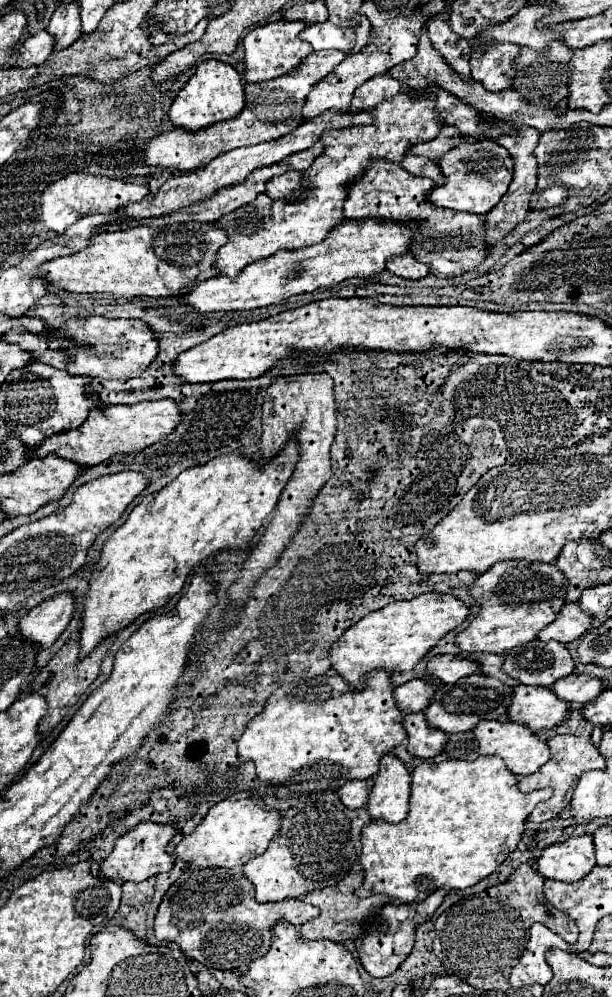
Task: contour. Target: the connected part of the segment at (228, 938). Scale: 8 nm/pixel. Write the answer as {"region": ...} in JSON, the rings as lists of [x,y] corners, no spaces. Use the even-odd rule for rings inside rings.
{"region":[[[190,867],[164,895],[154,931],[162,941],[174,941],[192,959],[200,961],[210,969],[242,969],[250,961],[266,955],[272,943],[272,927],[278,921],[292,925],[304,925],[318,917],[318,907],[308,905],[300,899],[258,903],[254,887],[246,881],[242,869],[220,869],[220,867]]]}

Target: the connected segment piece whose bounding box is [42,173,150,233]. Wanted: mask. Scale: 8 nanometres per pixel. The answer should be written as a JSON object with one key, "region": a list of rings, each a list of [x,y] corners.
{"region":[[[70,173],[66,177],[62,177],[60,181],[52,183],[44,195],[42,195],[42,221],[48,229],[56,231],[56,233],[64,233],[74,221],[86,217],[86,215],[108,215],[116,209],[120,209],[122,205],[126,205],[128,201],[142,201],[144,197],[148,197],[150,191],[142,185],[136,183],[126,183],[120,179],[110,179],[110,177],[102,177],[102,175],[88,175],[88,173]]]}

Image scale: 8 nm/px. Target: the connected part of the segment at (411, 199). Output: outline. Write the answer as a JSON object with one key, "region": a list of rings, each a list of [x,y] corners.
{"region":[[[372,161],[366,169],[366,173],[354,181],[354,185],[348,187],[348,199],[344,201],[344,215],[348,219],[382,219],[382,221],[394,221],[394,223],[406,223],[406,221],[416,221],[418,223],[418,233],[414,233],[414,241],[410,245],[410,253],[424,265],[430,267],[430,271],[474,271],[488,255],[490,255],[490,245],[486,243],[486,219],[474,213],[462,213],[462,211],[450,211],[450,209],[440,209],[430,205],[426,201],[426,193],[434,183],[426,177],[414,177],[408,171],[404,171],[400,165],[390,163],[390,161]]]}

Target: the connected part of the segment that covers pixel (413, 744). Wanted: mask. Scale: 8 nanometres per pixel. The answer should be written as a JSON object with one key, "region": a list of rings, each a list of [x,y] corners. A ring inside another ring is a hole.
{"region":[[[410,713],[404,719],[404,727],[408,731],[408,751],[414,757],[436,757],[444,751],[448,735],[440,729],[432,729],[426,721],[424,713]]]}

